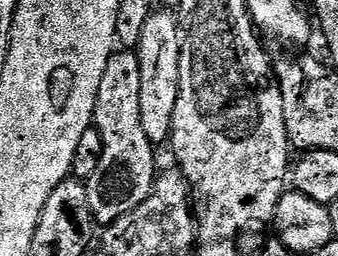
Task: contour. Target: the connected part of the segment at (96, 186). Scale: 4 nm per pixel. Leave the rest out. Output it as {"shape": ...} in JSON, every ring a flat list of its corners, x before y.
{"shape":[[115,51,108,59,108,67,104,67,104,79,100,79,100,91,96,95,93,128,98,130,100,143,104,143,104,151,100,151,100,167,96,167,96,175,92,175,85,186,94,220,99,226,105,227,136,211,136,207,140,207,140,203,148,199,156,176,156,146,148,139,148,135,144,135,144,126,140,123,140,63,137,52]]}

